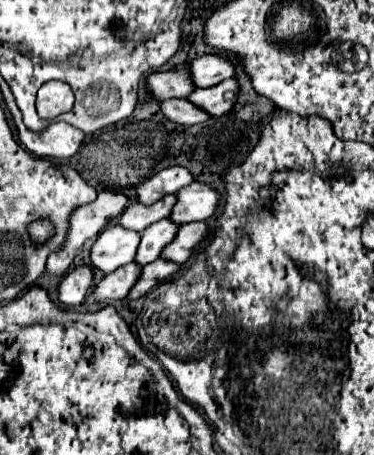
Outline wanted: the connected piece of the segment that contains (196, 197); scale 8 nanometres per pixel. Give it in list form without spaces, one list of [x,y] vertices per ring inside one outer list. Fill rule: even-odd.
[[[195,181],[193,185],[179,189],[175,197],[177,205],[173,205],[173,213],[169,215],[169,219],[177,225],[207,221],[219,205],[219,195],[215,193],[215,189],[201,181]]]

